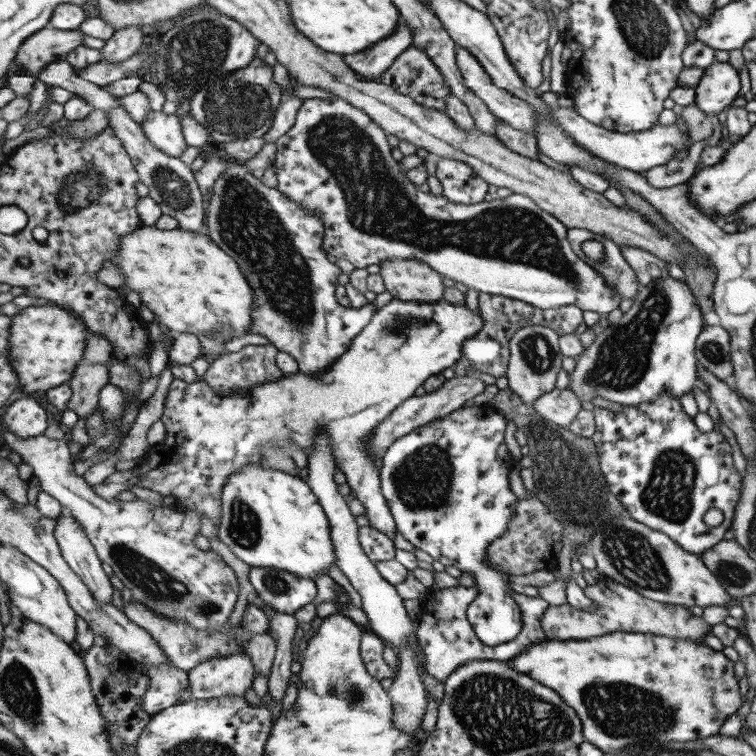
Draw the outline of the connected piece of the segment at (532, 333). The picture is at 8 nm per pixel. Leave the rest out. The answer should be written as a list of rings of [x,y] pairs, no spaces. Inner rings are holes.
[[[535,325],[522,328],[511,339],[507,378],[510,389],[527,405],[533,406],[535,400],[555,389],[557,374],[564,370],[565,356],[560,347],[560,337],[552,328]]]

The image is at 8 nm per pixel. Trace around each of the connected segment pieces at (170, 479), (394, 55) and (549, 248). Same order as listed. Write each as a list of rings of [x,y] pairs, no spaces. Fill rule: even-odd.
[[[393,298],[389,303],[387,303],[384,307],[381,307],[378,311],[376,311],[375,316],[371,319],[369,325],[366,326],[365,329],[359,333],[359,336],[355,338],[355,340],[351,343],[351,348],[343,354],[343,356],[339,357],[339,360],[335,361],[325,373],[317,373],[317,375],[309,375],[309,373],[305,373],[305,371],[299,371],[295,374],[293,373],[285,373],[282,378],[278,380],[271,380],[270,382],[265,382],[263,384],[258,384],[254,388],[250,388],[250,390],[246,390],[246,394],[244,392],[233,392],[230,396],[220,396],[218,392],[214,391],[214,388],[210,386],[209,383],[206,382],[205,379],[200,380],[200,382],[184,382],[181,379],[174,378],[173,384],[169,386],[169,392],[167,393],[167,397],[165,398],[165,408],[163,408],[163,416],[161,416],[161,431],[160,433],[165,435],[164,440],[164,448],[161,451],[158,451],[156,456],[154,456],[153,463],[150,466],[147,464],[143,464],[143,466],[139,466],[132,471],[131,475],[128,474],[127,471],[115,471],[112,474],[108,475],[101,483],[93,486],[93,490],[102,496],[103,498],[109,500],[109,502],[115,502],[117,498],[119,498],[119,493],[127,490],[129,488],[129,484],[133,484],[133,488],[137,486],[137,488],[148,488],[153,492],[158,492],[162,497],[163,496],[173,496],[176,498],[180,498],[183,507],[188,507],[186,510],[188,511],[196,511],[201,515],[204,515],[211,523],[217,528],[217,533],[219,530],[219,526],[221,526],[222,517],[223,517],[223,488],[225,488],[225,484],[227,484],[227,480],[235,474],[235,472],[239,472],[239,470],[243,470],[245,466],[249,465],[259,465],[260,463],[265,462],[265,448],[267,446],[277,446],[279,448],[287,448],[289,446],[289,442],[293,442],[293,445],[297,445],[299,449],[301,449],[307,458],[312,456],[312,453],[316,450],[316,438],[317,432],[323,431],[329,434],[330,438],[330,448],[332,449],[332,456],[334,457],[334,462],[337,465],[337,469],[341,469],[342,472],[345,472],[347,475],[347,483],[353,491],[357,498],[357,504],[361,504],[367,508],[366,510],[366,518],[370,521],[372,527],[381,530],[381,532],[387,534],[389,538],[392,538],[395,541],[395,533],[398,532],[398,527],[392,514],[392,510],[390,508],[390,503],[387,502],[385,495],[382,491],[382,472],[379,465],[376,464],[376,458],[372,456],[372,452],[368,450],[370,448],[370,444],[368,441],[370,440],[369,436],[376,431],[376,429],[388,418],[391,417],[391,414],[399,409],[399,406],[402,406],[405,401],[409,401],[419,390],[419,388],[424,387],[424,384],[431,376],[435,376],[435,374],[439,374],[445,370],[445,368],[453,368],[455,366],[455,362],[459,359],[465,360],[463,354],[463,345],[466,344],[467,340],[470,340],[471,337],[474,337],[483,329],[483,316],[481,316],[479,310],[472,311],[465,306],[455,306],[455,304],[451,304],[447,300],[441,300],[437,302],[416,302],[416,301],[404,301],[401,299]]]
[[[399,20],[394,34],[358,55],[345,55],[344,60],[363,80],[381,81],[398,57],[414,45],[413,30]]]
[[[333,96],[325,98],[322,103],[309,102],[305,112],[300,113],[296,118],[293,128],[277,140],[277,156],[274,162],[275,172],[278,179],[278,190],[281,190],[287,197],[297,201],[299,205],[303,205],[303,209],[307,211],[317,211],[325,223],[325,239],[323,240],[323,249],[325,253],[331,254],[343,260],[348,260],[356,268],[369,268],[373,264],[381,266],[387,260],[421,260],[425,264],[429,264],[433,270],[439,272],[444,277],[452,279],[454,282],[460,282],[468,288],[473,288],[478,292],[486,292],[490,295],[505,296],[531,304],[535,308],[549,310],[557,309],[569,305],[579,306],[584,312],[596,312],[600,315],[606,315],[621,302],[621,295],[617,293],[617,289],[613,285],[607,283],[603,279],[603,275],[599,275],[595,271],[595,267],[586,259],[582,259],[575,253],[570,239],[568,238],[568,228],[555,215],[543,210],[533,199],[527,195],[512,193],[503,199],[493,197],[491,201],[483,201],[477,204],[459,204],[454,203],[445,195],[433,195],[427,192],[420,192],[409,178],[408,173],[401,166],[396,158],[391,154],[391,144],[387,142],[387,132],[379,123],[375,123],[371,115],[367,111],[353,106],[343,97]]]

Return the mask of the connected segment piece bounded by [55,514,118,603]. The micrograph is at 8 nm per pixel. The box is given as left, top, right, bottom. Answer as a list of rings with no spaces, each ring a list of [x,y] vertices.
[[[73,514],[61,515],[55,537],[69,566],[81,576],[99,603],[116,602],[118,594],[103,570],[101,557],[82,524]]]

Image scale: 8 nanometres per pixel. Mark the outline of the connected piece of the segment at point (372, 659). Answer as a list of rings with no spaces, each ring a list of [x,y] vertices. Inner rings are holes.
[[[366,629],[363,633],[362,660],[371,676],[375,676],[377,680],[395,678],[396,676],[393,665],[384,658],[385,653],[383,651],[385,649],[383,639],[377,633]]]

